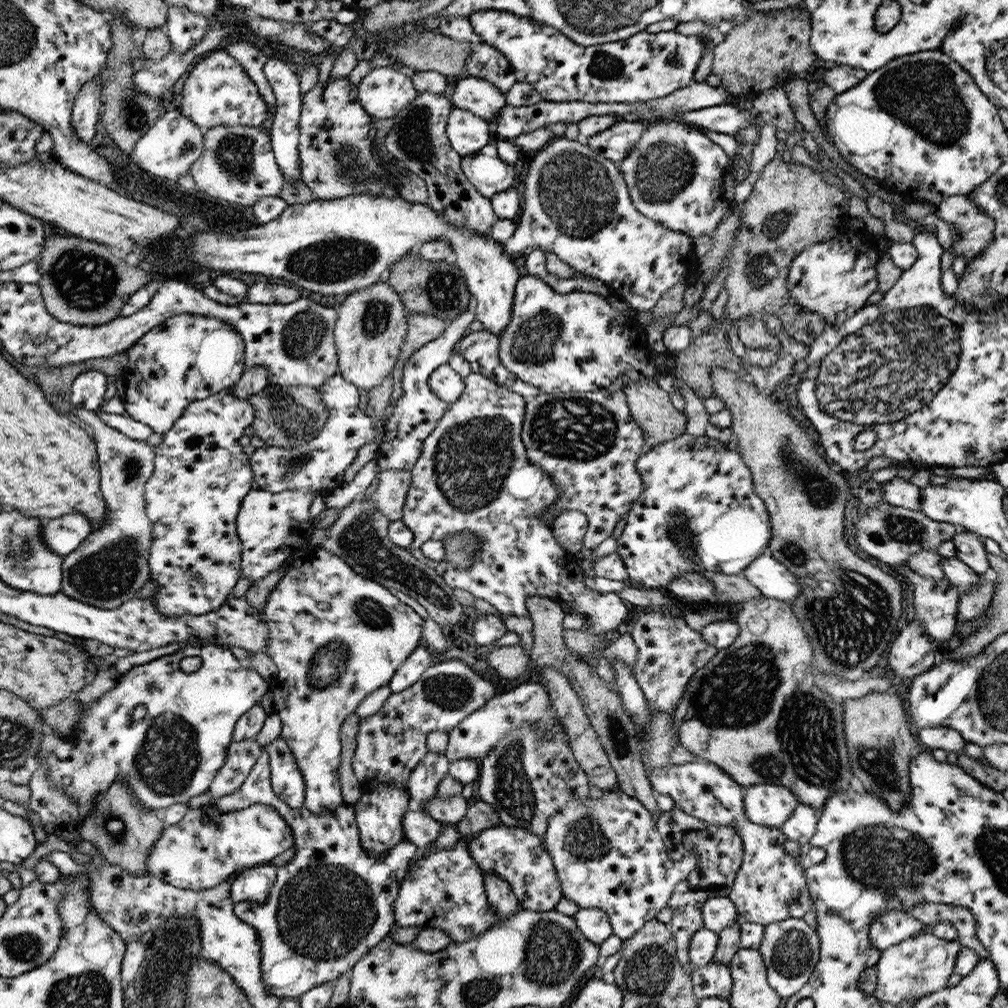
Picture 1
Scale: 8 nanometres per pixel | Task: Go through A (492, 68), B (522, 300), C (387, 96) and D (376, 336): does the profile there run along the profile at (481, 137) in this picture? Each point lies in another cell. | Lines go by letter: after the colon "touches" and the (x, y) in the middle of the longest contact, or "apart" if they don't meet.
A: apart
B: apart
C: apart
D: apart

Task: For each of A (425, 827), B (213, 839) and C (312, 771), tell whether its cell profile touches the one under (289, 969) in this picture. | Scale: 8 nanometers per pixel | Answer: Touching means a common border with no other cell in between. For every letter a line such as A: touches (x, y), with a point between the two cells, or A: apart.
A: touches (412, 842)
B: touches (261, 804)
C: touches (322, 814)

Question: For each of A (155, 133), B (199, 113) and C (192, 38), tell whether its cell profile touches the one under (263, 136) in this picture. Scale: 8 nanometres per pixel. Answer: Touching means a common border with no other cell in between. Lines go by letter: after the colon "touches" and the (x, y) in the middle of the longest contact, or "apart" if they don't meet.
A: touches (203, 150)
B: touches (233, 125)
C: apart

